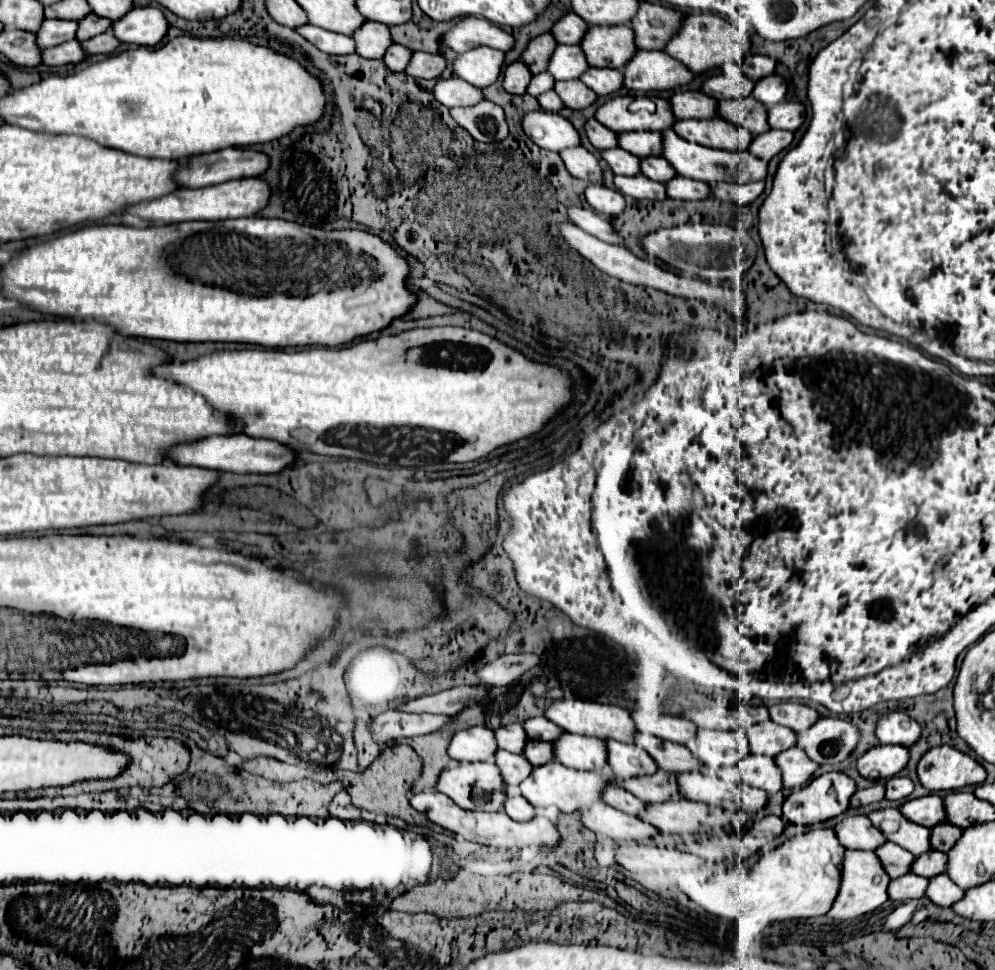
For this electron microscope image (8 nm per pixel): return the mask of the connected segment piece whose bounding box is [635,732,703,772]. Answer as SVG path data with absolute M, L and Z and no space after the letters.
M637 732L635 736L635 744L645 748L649 752L649 756L657 762L657 766L665 772L701 772L701 764L697 764L697 760L693 760L693 754L675 742L667 742L661 740L657 736L651 734L641 734Z

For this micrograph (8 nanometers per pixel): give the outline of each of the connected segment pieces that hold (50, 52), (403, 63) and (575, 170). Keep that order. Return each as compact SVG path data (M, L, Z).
M69 40L67 44L43 50L43 62L47 66L63 66L63 64L79 64L87 60L89 54L81 48L79 40Z
M393 44L387 54L385 54L385 64L389 70L405 70L407 68L407 60L413 58L413 50L405 48L405 46L399 46L399 44Z
M581 146L579 148L569 148L569 150L559 152L559 156L563 158L571 176L581 178L589 184L603 184L601 162L591 152L587 152L585 148L581 148Z

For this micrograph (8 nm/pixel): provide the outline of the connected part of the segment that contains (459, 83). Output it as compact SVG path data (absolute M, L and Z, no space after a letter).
M441 78L437 82L433 94L447 108L473 106L473 104L479 104L481 100L485 100L481 88L473 88L473 84L467 84L461 78L449 78L449 80Z

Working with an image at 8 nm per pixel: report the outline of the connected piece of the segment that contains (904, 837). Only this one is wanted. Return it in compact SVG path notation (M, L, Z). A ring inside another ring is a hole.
M885 808L869 814L869 820L887 836L887 840L921 856L931 850L931 828L907 820L897 808Z

